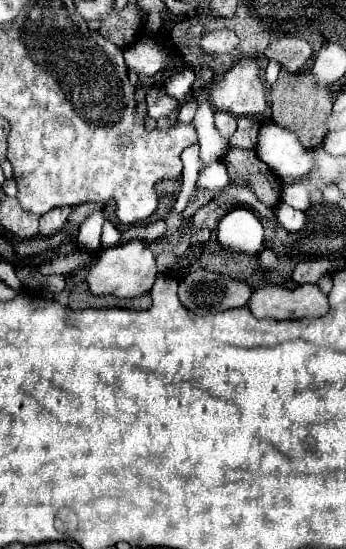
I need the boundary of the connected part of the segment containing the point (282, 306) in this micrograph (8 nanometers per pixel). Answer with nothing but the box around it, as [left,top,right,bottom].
[248,284,328,320]

